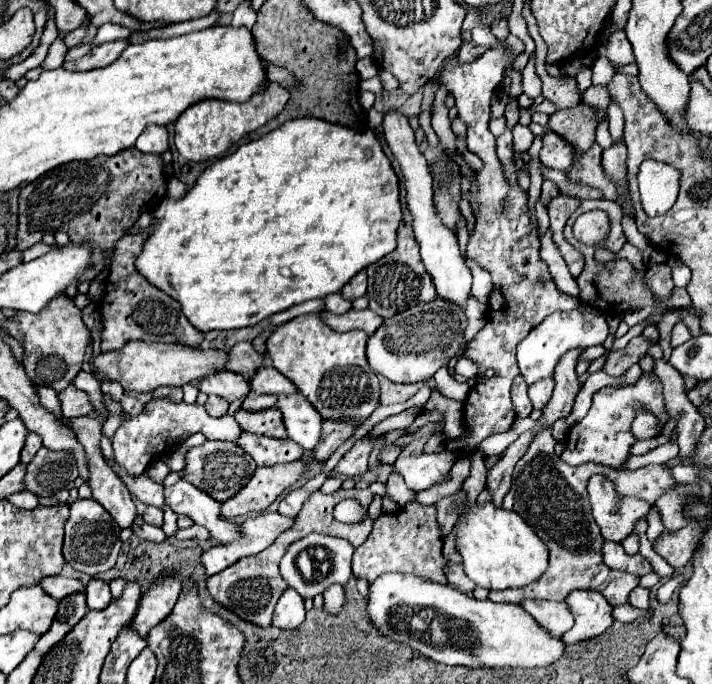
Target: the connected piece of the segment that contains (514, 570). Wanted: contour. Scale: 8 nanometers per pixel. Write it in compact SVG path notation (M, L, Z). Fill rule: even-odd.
M485 504L483 508L471 508L459 526L457 548L463 556L465 574L479 586L487 590L507 590L507 588L523 588L533 584L543 576L549 564L547 546L541 538L531 530L525 520L509 510L495 508L493 504Z

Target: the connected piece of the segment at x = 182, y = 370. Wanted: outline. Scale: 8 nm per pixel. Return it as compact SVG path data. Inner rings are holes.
M127 342L121 350L99 354L95 358L95 368L99 378L117 380L127 392L153 392L159 386L185 386L193 380L201 380L211 374L211 368L223 370L225 362L227 350L201 350L165 342Z

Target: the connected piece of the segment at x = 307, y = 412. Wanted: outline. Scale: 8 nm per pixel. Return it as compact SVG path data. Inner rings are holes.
M299 394L279 396L277 408L283 414L287 436L301 444L305 450L313 450L315 444L319 444L323 424L319 412L315 412L315 408L311 408L311 404Z

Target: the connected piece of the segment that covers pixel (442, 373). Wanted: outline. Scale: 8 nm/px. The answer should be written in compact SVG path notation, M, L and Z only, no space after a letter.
M447 366L440 368L434 375L435 387L439 388L445 396L453 398L453 400L459 400L463 402L467 398L467 392L469 392L469 386L467 383L460 383L453 379L452 377L446 376Z

